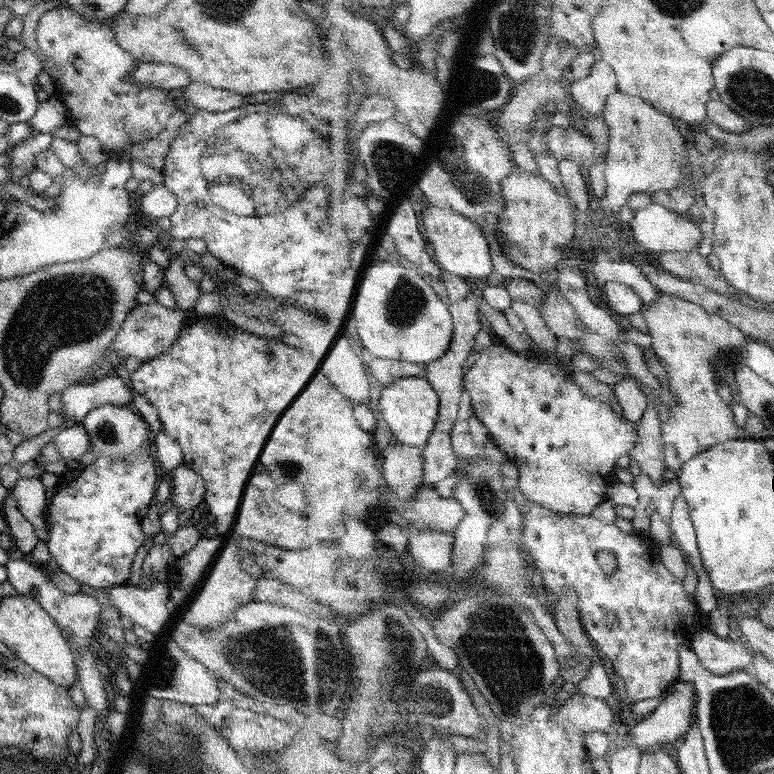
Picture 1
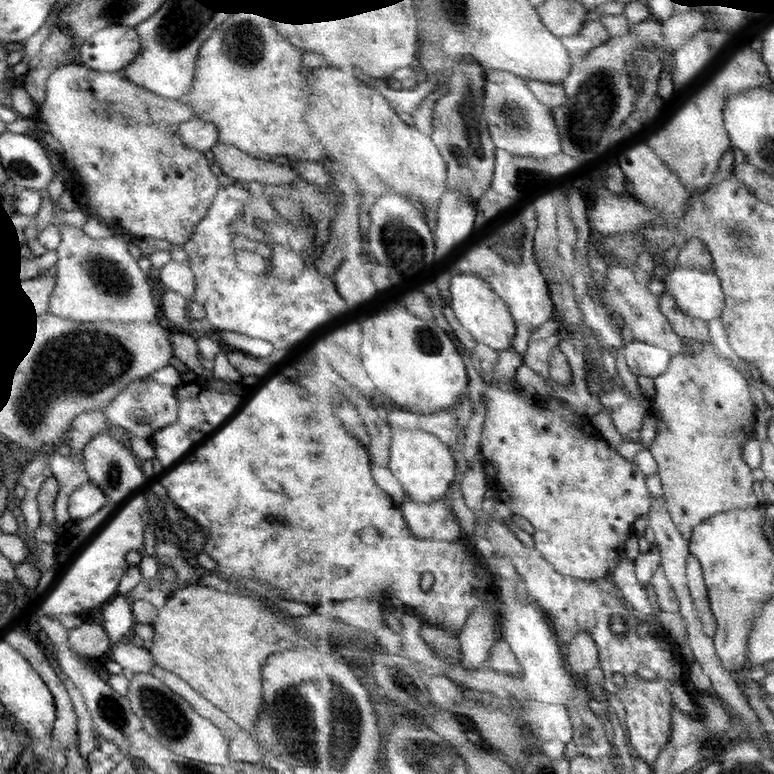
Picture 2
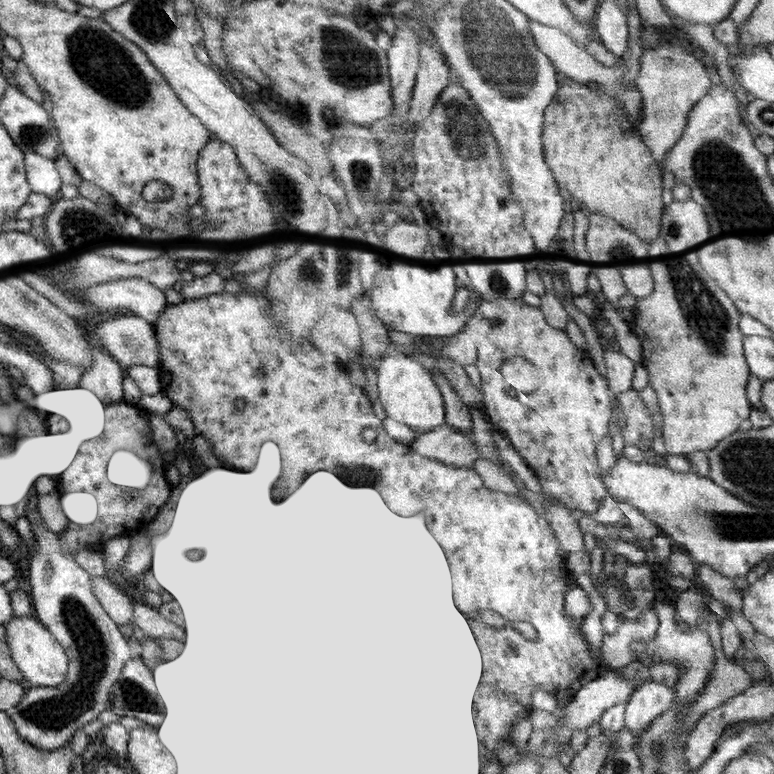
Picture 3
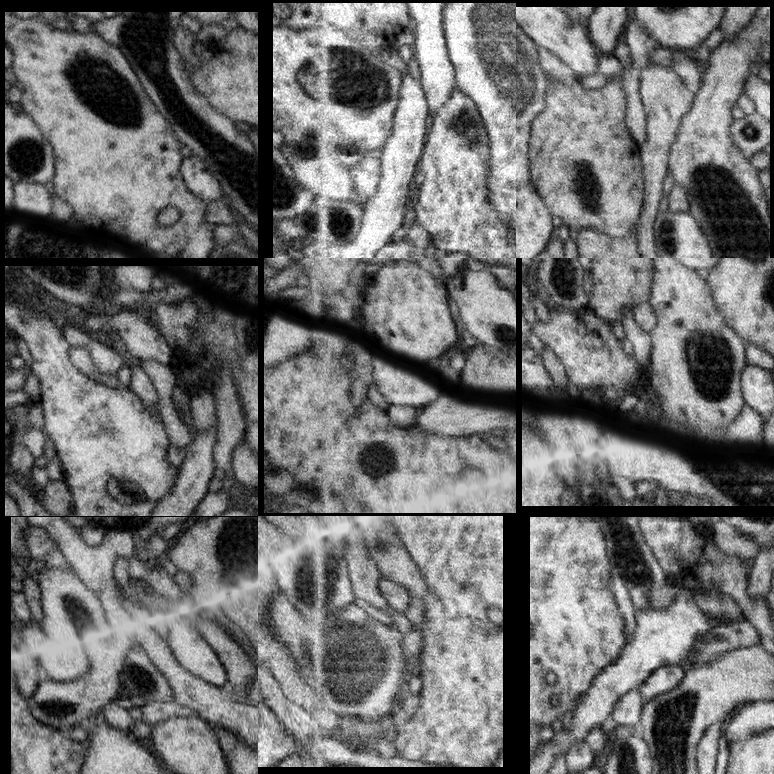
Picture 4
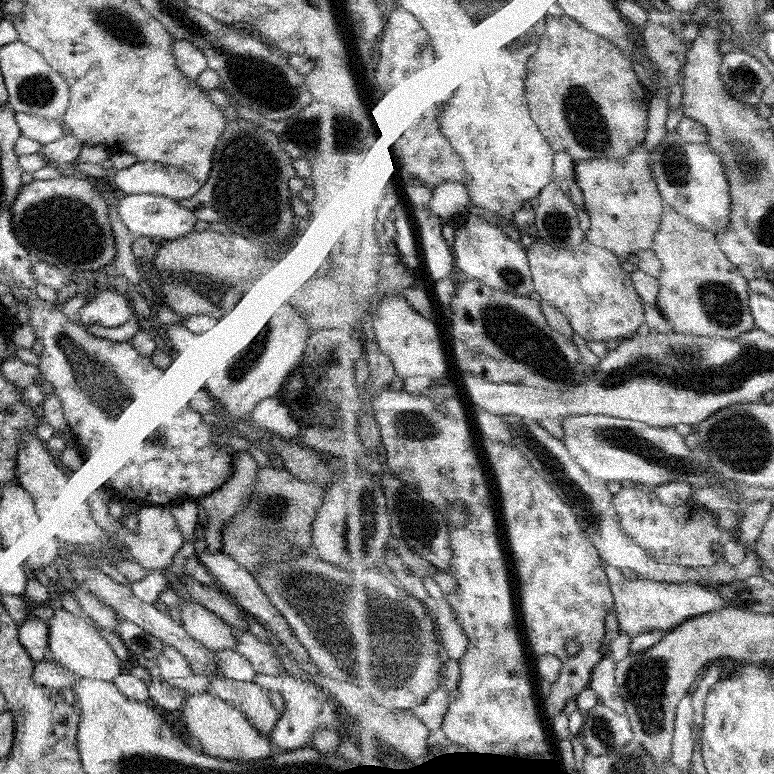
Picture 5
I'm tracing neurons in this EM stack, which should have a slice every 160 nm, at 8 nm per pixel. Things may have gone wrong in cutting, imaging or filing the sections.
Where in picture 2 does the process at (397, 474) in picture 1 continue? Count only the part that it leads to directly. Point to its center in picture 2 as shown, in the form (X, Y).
(431, 522)

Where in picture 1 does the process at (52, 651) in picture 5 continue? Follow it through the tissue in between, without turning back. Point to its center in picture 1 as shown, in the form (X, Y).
(21, 625)

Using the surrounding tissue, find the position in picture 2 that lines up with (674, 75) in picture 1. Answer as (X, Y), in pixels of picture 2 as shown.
(689, 131)

